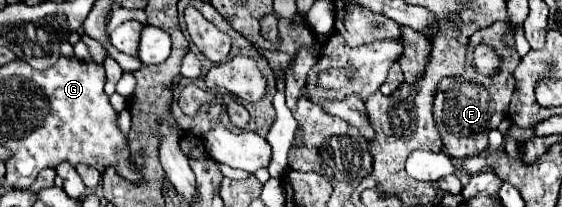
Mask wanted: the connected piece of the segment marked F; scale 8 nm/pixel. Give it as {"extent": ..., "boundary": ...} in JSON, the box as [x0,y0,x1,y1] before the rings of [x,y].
{"extent":[433,23,519,157],"boundary":[[[493,23],[487,29],[475,31],[469,37],[469,45],[467,45],[467,53],[473,51],[475,45],[479,43],[487,43],[493,49],[499,49],[499,53],[503,53],[503,69],[497,77],[483,77],[481,73],[471,69],[471,63],[467,63],[465,73],[457,75],[457,77],[445,77],[439,87],[437,87],[437,95],[435,95],[435,105],[433,105],[433,117],[435,117],[435,125],[437,131],[441,135],[443,147],[451,157],[473,157],[479,155],[487,149],[489,141],[487,141],[487,133],[489,129],[497,129],[497,125],[507,117],[509,113],[509,101],[515,89],[515,79],[513,79],[513,71],[519,65],[519,53],[515,51],[515,47],[507,47],[507,43],[503,41],[503,35],[507,31],[507,23]]]}

